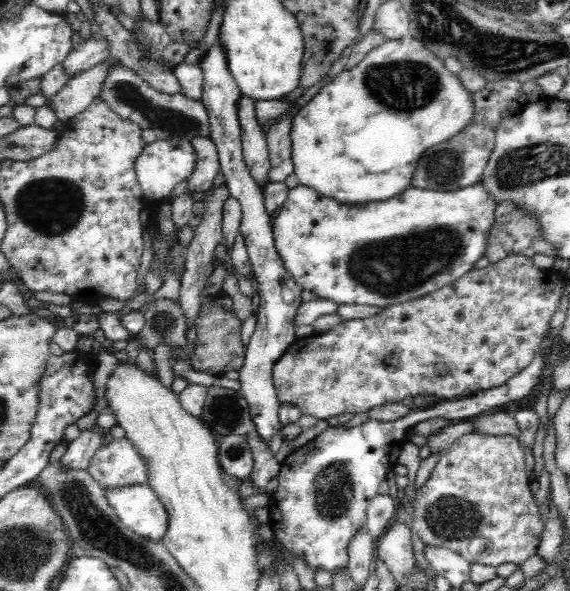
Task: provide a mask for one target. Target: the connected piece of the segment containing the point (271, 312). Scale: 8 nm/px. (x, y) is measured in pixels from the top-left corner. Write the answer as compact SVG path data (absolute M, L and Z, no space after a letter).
M216 44L206 50L201 58L204 75L203 93L201 102L208 113L210 138L217 146L220 167L225 178L225 186L233 197L241 204L242 216L239 224L239 234L244 237L250 262L253 266L255 282L258 282L260 306L255 331L245 348L245 358L242 369L239 371L240 394L246 400L249 414L253 419L258 437L269 446L275 436L285 430L279 416L281 403L278 401L278 392L273 380L273 368L276 361L286 352L286 349L295 341L292 318L300 306L300 287L292 281L290 273L282 266L282 259L276 253L274 239L272 239L272 217L266 212L262 188L252 178L246 167L243 157L243 148L240 138L240 123L236 113L236 102L240 98L240 87L236 86L226 67L226 55L222 45Z

